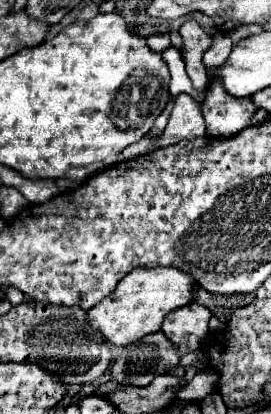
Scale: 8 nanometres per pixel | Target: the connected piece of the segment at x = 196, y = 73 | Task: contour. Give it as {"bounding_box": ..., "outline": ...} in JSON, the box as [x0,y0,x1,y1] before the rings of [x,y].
{"bounding_box":[180,20,212,92],"outline":[[[186,20],[180,28],[180,34],[184,38],[184,50],[182,58],[186,62],[186,72],[198,92],[208,88],[208,78],[206,78],[206,68],[202,64],[202,54],[210,48],[212,36],[204,34],[204,30],[198,26],[196,20]]]}

